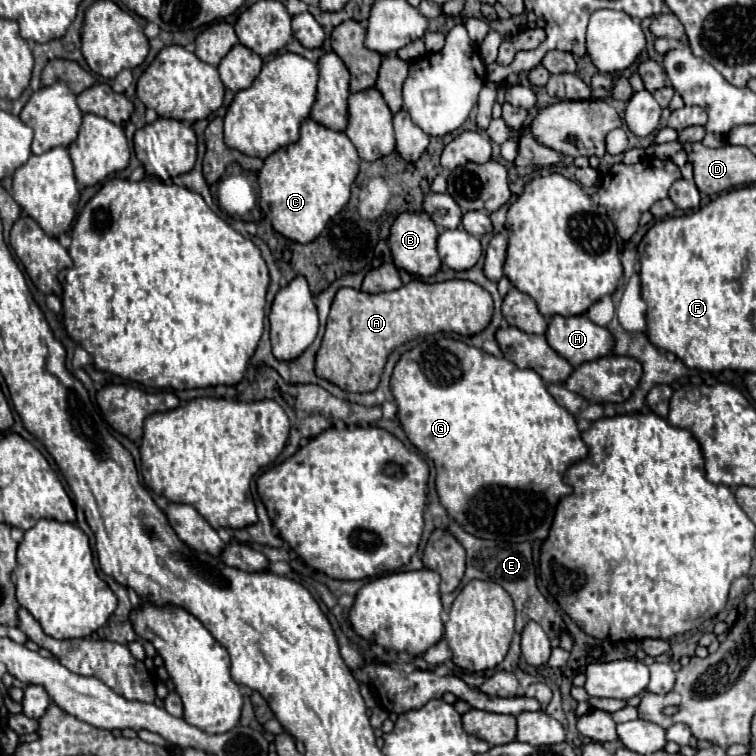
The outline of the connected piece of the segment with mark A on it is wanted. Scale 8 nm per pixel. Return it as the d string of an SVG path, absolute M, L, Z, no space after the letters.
M412 280L398 290L366 294L356 288L340 288L334 296L326 332L316 354L316 376L346 392L372 392L378 386L388 354L400 344L434 332L458 332L472 336L482 332L492 318L492 296L470 280L426 284Z

